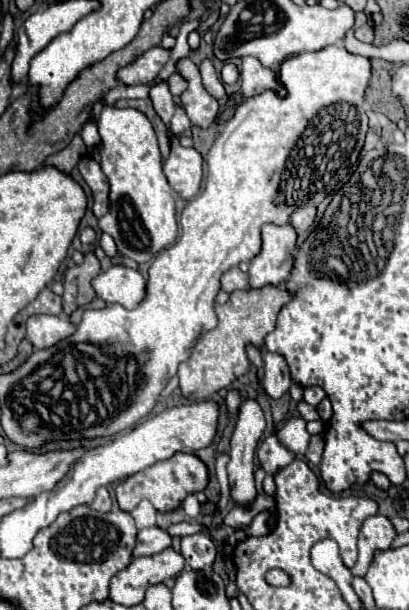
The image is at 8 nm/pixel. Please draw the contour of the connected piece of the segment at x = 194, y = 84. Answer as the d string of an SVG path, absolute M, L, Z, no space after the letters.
M190 58L178 62L178 72L188 80L188 88L180 96L188 118L194 126L208 128L218 116L218 102L204 90L198 66Z

